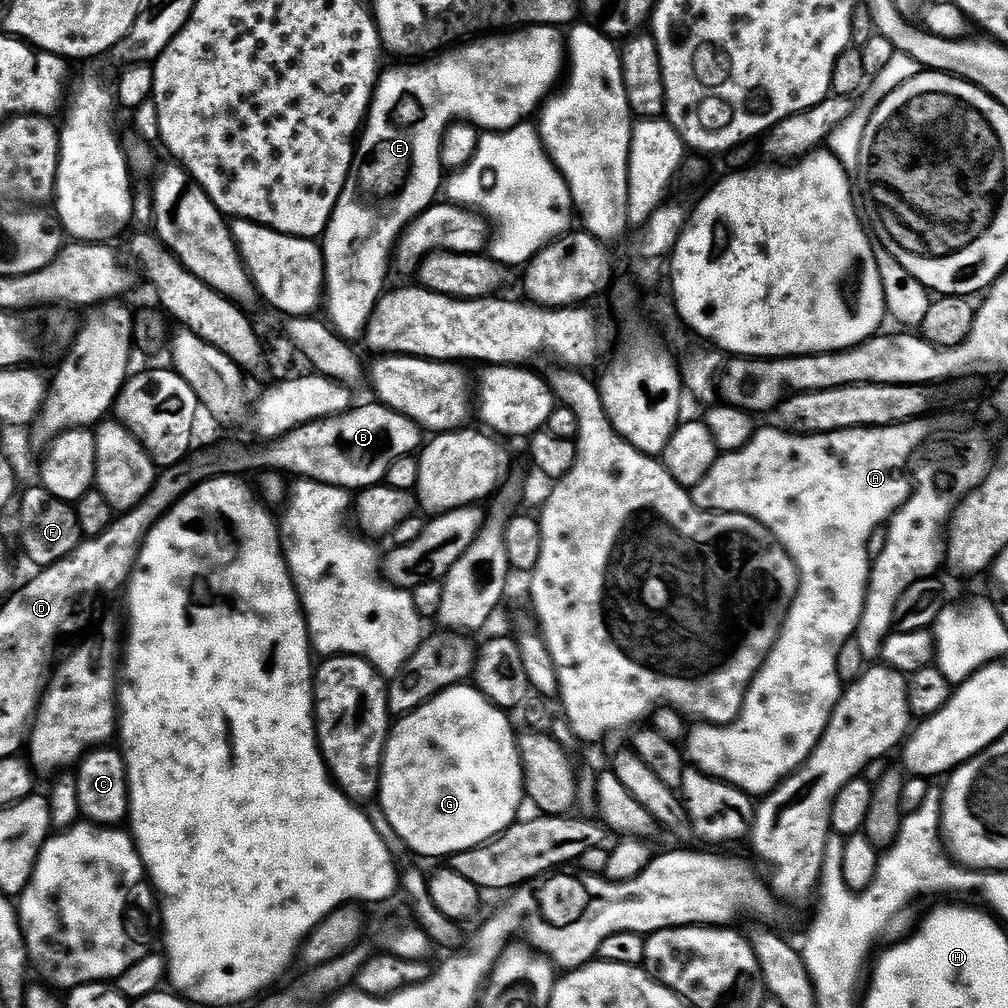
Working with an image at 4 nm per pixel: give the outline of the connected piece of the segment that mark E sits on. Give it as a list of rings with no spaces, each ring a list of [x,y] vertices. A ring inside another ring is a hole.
[[[528,26],[520,31],[524,32],[488,34],[463,46],[453,47],[427,62],[413,63],[416,64],[413,68],[408,65],[411,63],[401,63],[404,64],[401,68],[392,68],[389,72],[387,69],[379,77],[372,96],[372,107],[354,149],[352,170],[348,173],[349,187],[340,196],[344,200],[360,200],[362,207],[356,208],[356,213],[380,219],[380,233],[376,236],[377,253],[384,254],[392,239],[394,244],[398,234],[437,203],[439,196],[436,195],[442,192],[440,143],[453,122],[467,122],[480,130],[506,132],[517,124],[525,123],[528,115],[536,107],[537,111],[553,91],[551,88],[555,86],[560,71],[566,68],[566,40],[561,29],[556,26]]]

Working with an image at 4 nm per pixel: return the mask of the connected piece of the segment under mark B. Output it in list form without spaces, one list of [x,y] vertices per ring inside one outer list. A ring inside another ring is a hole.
[[[379,402],[371,403],[365,408],[356,406],[341,415],[303,424],[265,443],[265,448],[256,452],[257,466],[277,468],[276,472],[280,474],[293,472],[293,477],[317,480],[319,484],[345,490],[372,490],[383,485],[392,463],[403,456],[413,455],[421,447],[422,429],[409,416],[386,408]]]

